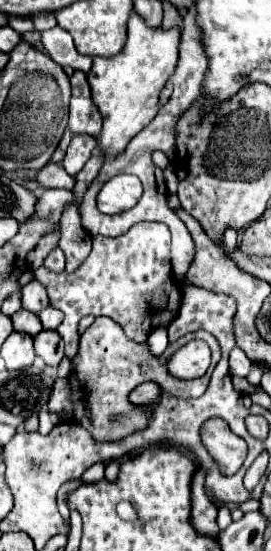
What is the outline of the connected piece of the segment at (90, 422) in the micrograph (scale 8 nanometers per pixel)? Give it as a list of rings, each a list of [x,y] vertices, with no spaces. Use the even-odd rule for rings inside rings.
[[[107,316],[95,318],[95,322],[83,332],[81,342],[79,342],[79,350],[77,350],[75,358],[71,360],[71,366],[73,366],[71,374],[69,374],[69,384],[71,384],[71,390],[73,390],[71,396],[79,396],[81,398],[79,400],[81,404],[75,404],[75,408],[73,408],[73,418],[79,420],[79,424],[87,432],[91,432],[95,442],[117,442],[119,438],[123,438],[131,430],[135,430],[135,432],[143,430],[151,422],[151,416],[143,410],[143,406],[137,406],[137,404],[133,404],[129,400],[129,394],[141,382],[153,380],[153,382],[157,382],[161,386],[161,390],[165,390],[165,392],[169,392],[169,394],[176,397],[184,399],[199,398],[207,390],[211,372],[213,372],[215,364],[219,362],[221,352],[219,352],[219,342],[209,332],[203,332],[203,330],[185,334],[185,336],[179,338],[179,342],[183,346],[189,340],[195,340],[195,338],[201,338],[201,340],[205,340],[209,344],[209,348],[213,352],[213,358],[211,358],[213,366],[201,378],[177,380],[165,370],[165,358],[169,358],[169,354],[173,354],[177,350],[177,342],[171,342],[167,346],[167,350],[163,352],[163,358],[161,356],[153,356],[149,352],[149,344],[147,342],[143,342],[143,344],[131,342],[125,336],[123,328],[117,322],[113,322],[111,318],[107,318]],[[115,416],[121,416],[121,420],[113,422]]]

